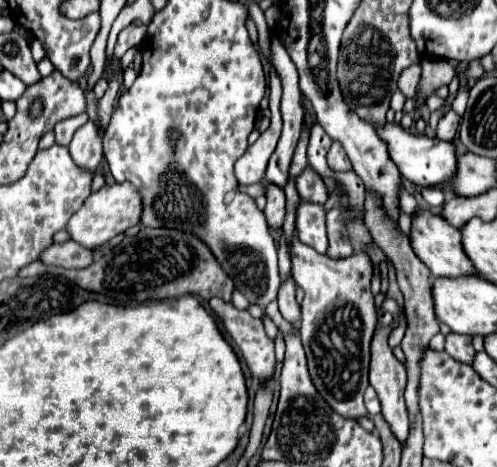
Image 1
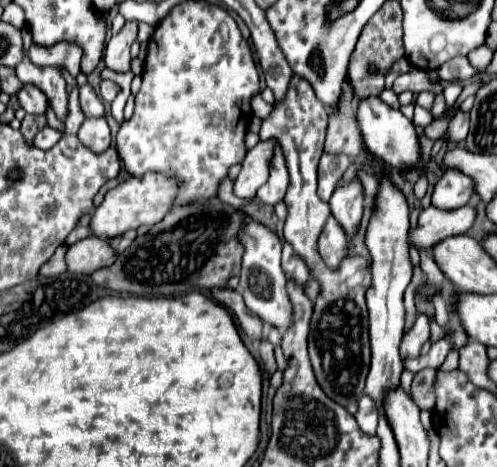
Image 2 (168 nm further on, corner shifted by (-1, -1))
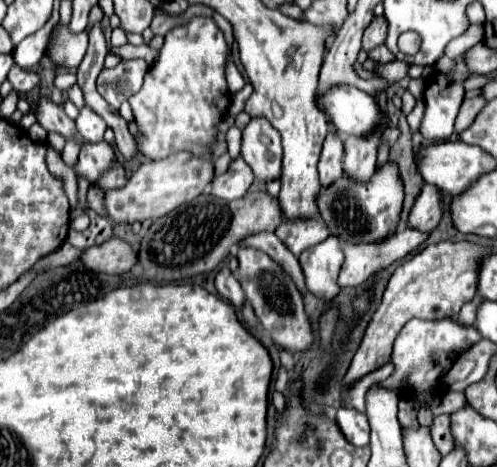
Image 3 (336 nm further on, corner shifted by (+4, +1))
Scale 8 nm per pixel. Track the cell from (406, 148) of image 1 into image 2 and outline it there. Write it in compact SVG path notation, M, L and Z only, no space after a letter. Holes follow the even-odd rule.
M362 99L358 103L356 111L358 111L356 115L358 115L362 139L364 139L366 147L370 149L370 153L374 153L380 161L384 161L396 169L414 167L420 163L420 159L422 159L420 143L418 143L418 135L416 135L416 129L410 119L406 119L400 111L388 107L382 99Z

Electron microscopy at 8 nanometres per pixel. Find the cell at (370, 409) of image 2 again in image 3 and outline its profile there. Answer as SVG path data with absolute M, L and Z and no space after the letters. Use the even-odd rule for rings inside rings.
M339 409L335 421L339 423L339 429L343 437L355 445L355 447L365 447L369 445L369 423L363 413L357 409Z

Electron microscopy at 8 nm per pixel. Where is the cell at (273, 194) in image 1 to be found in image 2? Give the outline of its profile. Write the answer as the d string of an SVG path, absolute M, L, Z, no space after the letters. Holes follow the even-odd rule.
M278 145L274 151L274 157L272 157L272 163L270 163L270 179L258 189L256 197L262 203L278 205L280 201L284 201L286 187L288 187L288 171L286 171L284 155L282 155L280 145Z

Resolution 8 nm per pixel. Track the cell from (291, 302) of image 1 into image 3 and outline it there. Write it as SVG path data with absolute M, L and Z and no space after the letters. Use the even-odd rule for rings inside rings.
M311 217L309 221L283 221L275 229L275 235L291 249L293 255L299 255L303 249L325 241L325 237L329 237L329 229L321 217Z

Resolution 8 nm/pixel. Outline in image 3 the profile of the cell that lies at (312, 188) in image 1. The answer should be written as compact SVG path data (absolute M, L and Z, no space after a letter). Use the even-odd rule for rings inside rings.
M329 131L323 143L323 151L319 157L319 179L321 185L327 187L331 185L335 179L339 179L343 175L343 139L339 133Z

